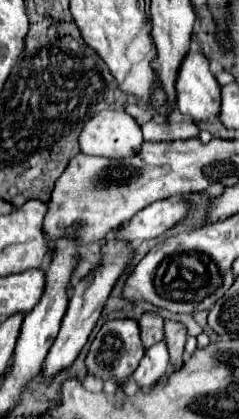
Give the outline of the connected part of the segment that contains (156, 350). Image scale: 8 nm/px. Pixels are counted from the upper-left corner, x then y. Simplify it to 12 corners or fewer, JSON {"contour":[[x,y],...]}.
{"contour":[[164,342],[146,350],[132,378],[152,388],[168,374]]}

